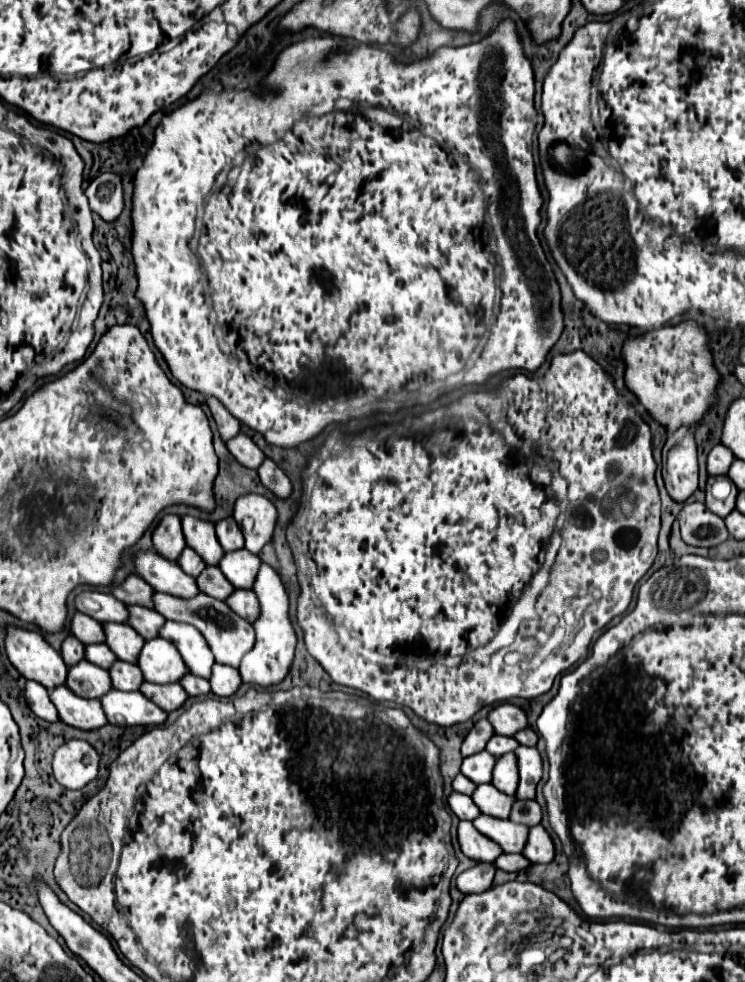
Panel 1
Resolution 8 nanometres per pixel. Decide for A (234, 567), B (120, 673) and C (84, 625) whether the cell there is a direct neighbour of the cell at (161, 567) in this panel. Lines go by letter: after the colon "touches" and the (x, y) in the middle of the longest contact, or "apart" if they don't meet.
A: apart
B: apart
C: apart

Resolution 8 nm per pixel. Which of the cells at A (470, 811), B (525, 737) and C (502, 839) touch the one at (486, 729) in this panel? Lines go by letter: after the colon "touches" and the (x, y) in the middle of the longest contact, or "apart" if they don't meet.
A: apart
B: apart
C: apart

